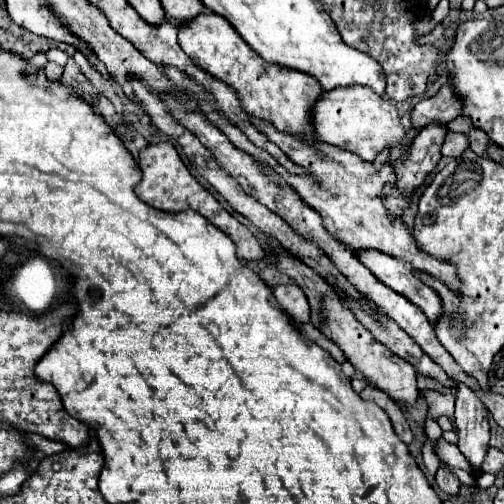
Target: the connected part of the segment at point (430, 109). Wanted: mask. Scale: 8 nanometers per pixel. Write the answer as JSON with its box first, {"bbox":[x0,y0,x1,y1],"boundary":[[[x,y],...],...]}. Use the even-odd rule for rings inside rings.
{"bbox":[412,83,462,129],"boundary":[[[444,83],[442,89],[424,101],[418,101],[412,109],[412,125],[416,129],[426,127],[432,121],[440,121],[440,123],[448,123],[454,117],[458,117],[462,113],[462,99],[456,95],[452,83]]]}

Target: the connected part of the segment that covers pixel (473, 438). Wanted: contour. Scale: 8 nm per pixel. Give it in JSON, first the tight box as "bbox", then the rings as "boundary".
{"bbox":[454,383,490,467],"boundary":[[[458,383],[456,387],[454,429],[458,433],[460,451],[464,451],[470,463],[476,463],[476,467],[480,467],[490,441],[488,409],[480,399],[476,399],[476,393],[464,383]]]}

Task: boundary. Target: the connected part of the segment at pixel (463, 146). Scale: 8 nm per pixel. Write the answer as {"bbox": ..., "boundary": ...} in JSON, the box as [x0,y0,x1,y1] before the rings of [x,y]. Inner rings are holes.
{"bbox":[442,131,470,157],"boundary":[[[448,131],[446,135],[446,141],[442,145],[442,155],[448,155],[448,157],[460,157],[470,145],[468,145],[468,137],[464,133],[452,133]]]}

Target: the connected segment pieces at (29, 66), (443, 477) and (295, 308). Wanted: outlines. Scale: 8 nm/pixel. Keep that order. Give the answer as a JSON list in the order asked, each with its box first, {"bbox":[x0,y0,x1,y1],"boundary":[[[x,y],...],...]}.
[{"bbox":[26,53,46,75],"boundary":[[[36,53],[32,59],[26,61],[26,75],[32,75],[36,71],[40,71],[44,65],[46,65],[46,55],[44,53]]]},{"bbox":[436,467,460,495],"boundary":[[[440,467],[438,469],[438,473],[436,473],[436,483],[438,483],[438,487],[442,489],[442,491],[446,491],[446,493],[450,493],[450,495],[456,495],[458,493],[458,487],[460,487],[460,481],[458,481],[458,477],[448,469],[448,467]]]},{"bbox":[274,285,310,323],"boundary":[[[278,285],[274,289],[274,297],[278,305],[298,323],[308,323],[310,319],[310,307],[306,301],[306,295],[298,285]]]}]

